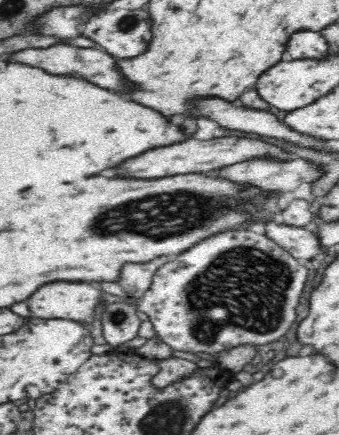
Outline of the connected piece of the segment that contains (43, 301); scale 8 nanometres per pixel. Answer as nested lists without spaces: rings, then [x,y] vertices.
[[[47,284],[27,300],[31,316],[41,320],[73,320],[77,324],[93,322],[93,310],[99,310],[101,290],[93,284]]]

